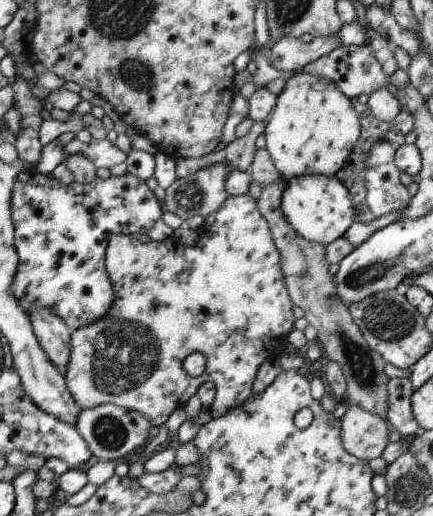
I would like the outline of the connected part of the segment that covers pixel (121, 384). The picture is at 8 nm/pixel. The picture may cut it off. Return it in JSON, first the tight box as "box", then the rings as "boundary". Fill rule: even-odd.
{"box":[64,194,295,429],"boundary":[[[249,194],[232,196],[223,202],[219,211],[213,212],[206,217],[205,223],[199,230],[199,240],[195,246],[183,246],[174,236],[162,242],[139,242],[131,235],[117,234],[113,240],[108,240],[109,246],[109,272],[113,272],[113,289],[115,290],[115,303],[113,312],[103,316],[96,323],[85,325],[71,332],[71,359],[64,376],[67,378],[68,392],[72,394],[73,401],[83,409],[93,409],[103,404],[115,404],[116,406],[139,412],[147,421],[152,422],[153,428],[157,429],[164,424],[171,414],[181,409],[197,393],[199,386],[205,382],[213,382],[216,387],[216,398],[210,406],[214,417],[223,415],[230,409],[241,406],[252,394],[252,389],[257,377],[257,372],[263,362],[268,359],[281,358],[283,342],[287,334],[293,330],[295,314],[291,296],[284,282],[283,270],[280,268],[280,252],[272,240],[271,226],[260,213],[259,206]],[[193,353],[201,353],[207,358],[205,372],[198,378],[191,378],[183,369],[183,361]]]}

